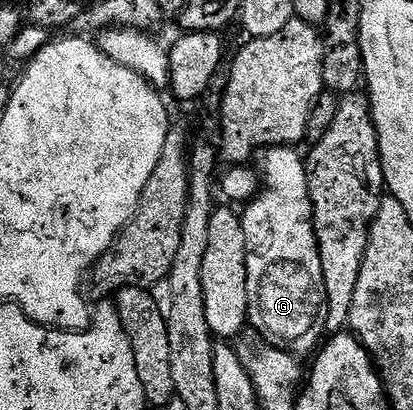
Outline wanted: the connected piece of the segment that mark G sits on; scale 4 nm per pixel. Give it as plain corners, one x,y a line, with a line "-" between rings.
267,147
261,156
262,167
260,166
260,193
255,195
249,203
245,204
241,212
242,224
244,225
244,245
246,246
246,264
248,265
248,309
250,317
249,326
264,337
272,347
286,351
290,355
305,357
310,350
323,342
327,334
326,322
330,312
330,302
326,296
326,286
324,285
324,269
320,265
320,253
318,252
318,238
314,232
314,210
312,209
312,197
308,189
308,177
306,176
306,165
303,156
297,155
294,147

